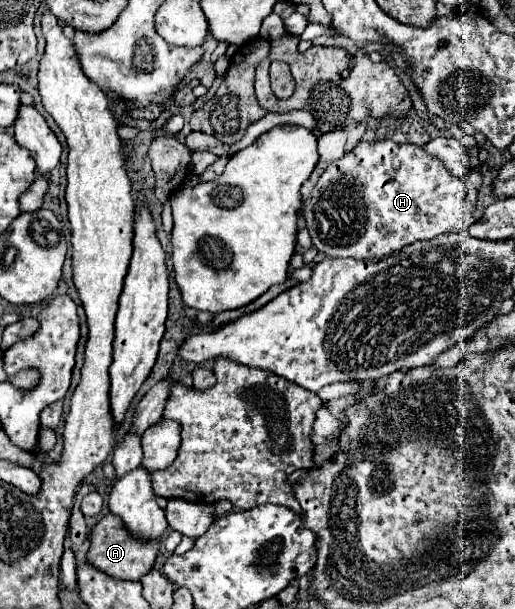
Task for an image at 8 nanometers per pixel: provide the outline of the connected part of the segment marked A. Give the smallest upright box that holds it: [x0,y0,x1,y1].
[86,514,160,580]

